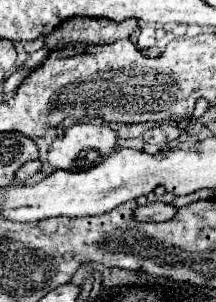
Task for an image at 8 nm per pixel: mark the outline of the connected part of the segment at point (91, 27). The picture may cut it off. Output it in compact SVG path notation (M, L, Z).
M73 17L57 25L53 33L45 37L45 45L51 51L63 45L71 45L71 43L101 45L101 43L113 43L117 39L131 39L137 45L137 37L139 37L139 25L135 19L115 23L111 19Z

